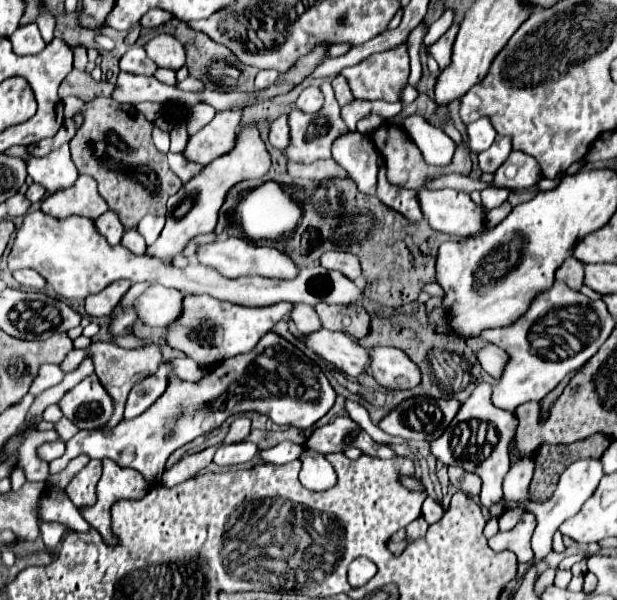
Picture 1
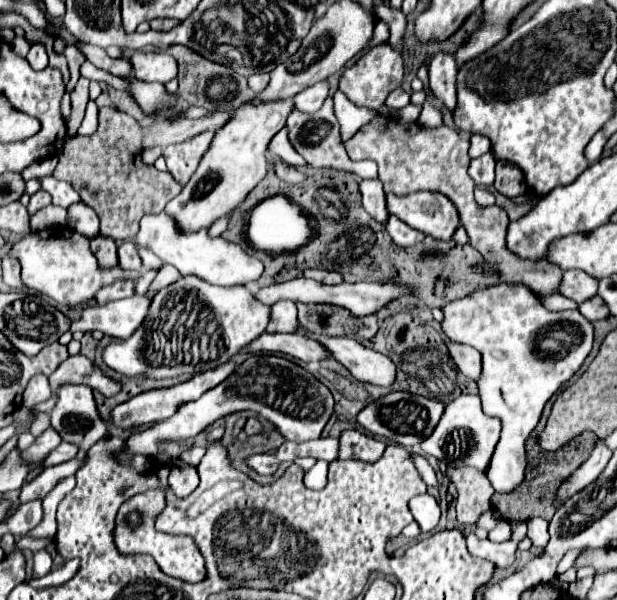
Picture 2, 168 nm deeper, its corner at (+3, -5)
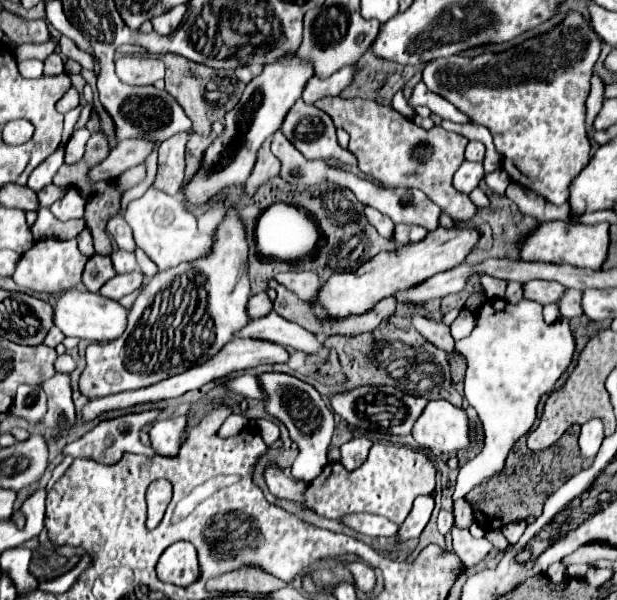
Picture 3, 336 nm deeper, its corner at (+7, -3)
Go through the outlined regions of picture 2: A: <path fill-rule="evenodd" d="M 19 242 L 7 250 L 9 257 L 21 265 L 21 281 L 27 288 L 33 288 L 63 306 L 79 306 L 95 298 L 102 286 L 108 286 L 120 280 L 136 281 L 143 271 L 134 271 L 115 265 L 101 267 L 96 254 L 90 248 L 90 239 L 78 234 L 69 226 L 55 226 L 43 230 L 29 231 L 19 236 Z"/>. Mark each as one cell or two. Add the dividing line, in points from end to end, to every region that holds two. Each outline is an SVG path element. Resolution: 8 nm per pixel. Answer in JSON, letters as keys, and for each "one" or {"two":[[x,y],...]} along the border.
{"A":"one"}

